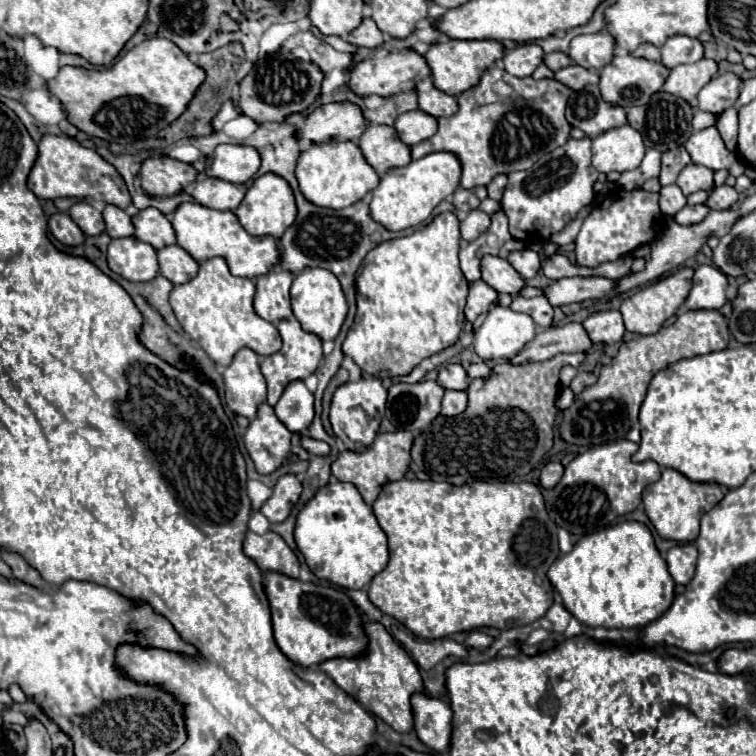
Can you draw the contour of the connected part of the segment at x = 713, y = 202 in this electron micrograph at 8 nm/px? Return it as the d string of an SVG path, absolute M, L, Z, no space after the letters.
M721 185L721 187L715 187L707 199L707 207L709 209L715 209L715 211L725 211L729 207L733 207L735 203L739 201L739 193L733 189L733 187L727 187L727 185Z

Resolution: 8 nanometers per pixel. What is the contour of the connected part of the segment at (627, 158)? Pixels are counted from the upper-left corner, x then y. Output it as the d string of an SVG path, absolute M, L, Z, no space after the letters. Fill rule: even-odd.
M631 125L615 127L593 137L593 167L601 173L631 171L643 161L645 145Z

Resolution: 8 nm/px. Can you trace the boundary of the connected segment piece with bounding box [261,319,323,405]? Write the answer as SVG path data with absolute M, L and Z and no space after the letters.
M287 319L287 321L281 321L279 323L279 333L281 333L281 339L283 339L283 347L265 357L261 361L261 373L265 375L267 379L267 387L269 387L269 397L267 397L267 403L269 405L275 405L285 389L287 383L295 381L295 379L307 379L311 373L315 373L315 369L319 367L321 359L323 359L323 351L321 351L321 339L313 333L307 333L301 329L299 321L297 319Z

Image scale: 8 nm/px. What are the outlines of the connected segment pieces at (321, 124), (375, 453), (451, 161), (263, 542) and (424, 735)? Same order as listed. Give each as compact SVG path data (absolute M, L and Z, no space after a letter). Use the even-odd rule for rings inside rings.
M325 103L317 107L307 119L305 129L299 131L299 139L309 139L313 143L327 141L357 141L369 121L355 103Z
M395 431L395 433L379 433L373 441L373 445L365 453L353 453L353 451L343 451L335 463L331 465L331 473L339 481L353 483L365 503L373 505L375 499L381 493L381 487L387 481L399 481L407 475L409 465L411 465L411 445L413 445L413 435L411 431Z
M437 151L431 155L425 155L417 161L411 161L405 167L395 167L381 177L379 187L373 191L373 199L369 203L371 217L389 231L401 231L413 225L423 223L433 209L451 195L461 181L461 161L455 153Z
M247 531L243 551L257 563L261 571L279 571L289 577L299 577L299 559L287 547L283 537L275 535L273 531L265 535Z
M417 691L411 695L411 709L417 737L433 751L447 751L453 717L449 703L431 697L427 691Z

